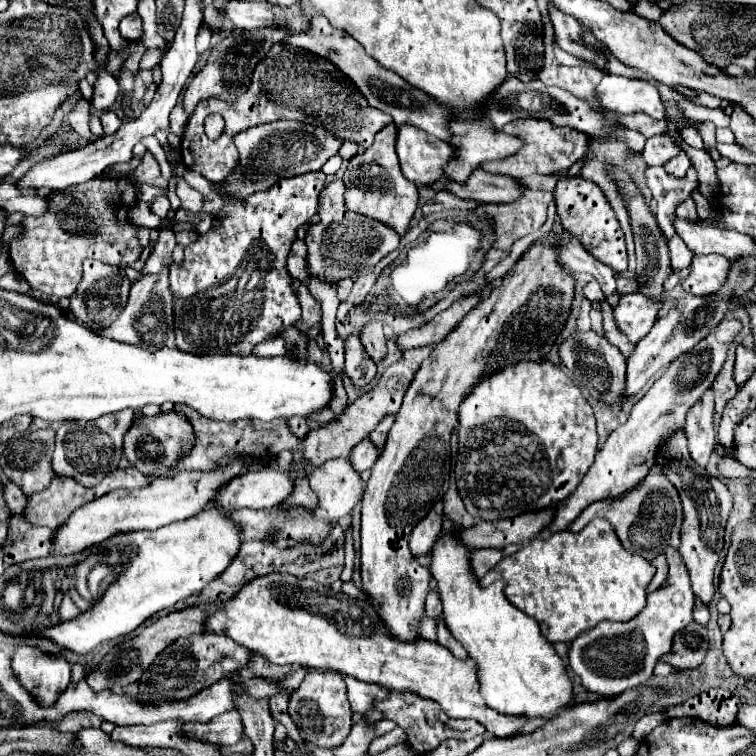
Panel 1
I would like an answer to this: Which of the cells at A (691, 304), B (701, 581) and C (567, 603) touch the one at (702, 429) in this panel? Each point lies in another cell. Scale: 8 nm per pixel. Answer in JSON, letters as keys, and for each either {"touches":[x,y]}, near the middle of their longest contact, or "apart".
{"A":"apart","B":{"touches":[689,453]},"C":"apart"}

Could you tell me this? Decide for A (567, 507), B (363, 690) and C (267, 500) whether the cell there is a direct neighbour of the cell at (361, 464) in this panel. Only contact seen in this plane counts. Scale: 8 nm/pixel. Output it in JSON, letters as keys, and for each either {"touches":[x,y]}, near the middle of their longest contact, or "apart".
{"A":"apart","B":"apart","C":"apart"}

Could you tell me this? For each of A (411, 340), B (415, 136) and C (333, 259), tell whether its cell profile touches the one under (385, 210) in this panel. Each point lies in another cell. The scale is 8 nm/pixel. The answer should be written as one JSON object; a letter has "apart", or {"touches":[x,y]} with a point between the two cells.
{"A":"apart","B":{"touches":[399,161]},"C":{"touches":[365,215]}}

